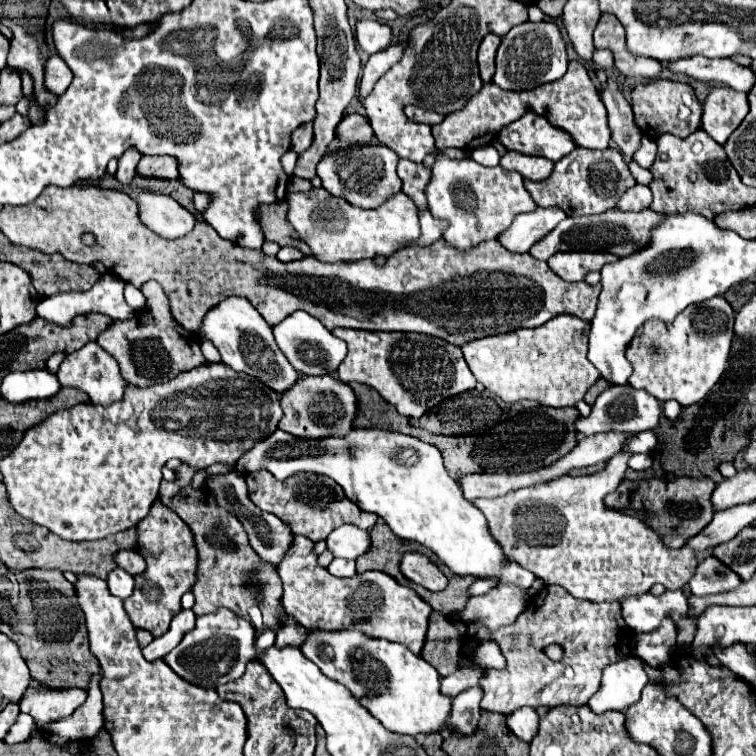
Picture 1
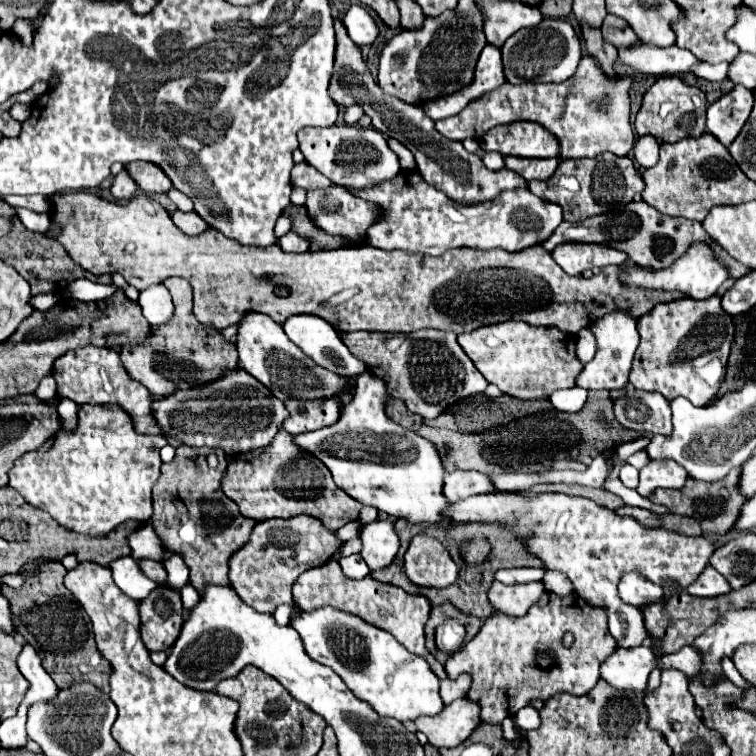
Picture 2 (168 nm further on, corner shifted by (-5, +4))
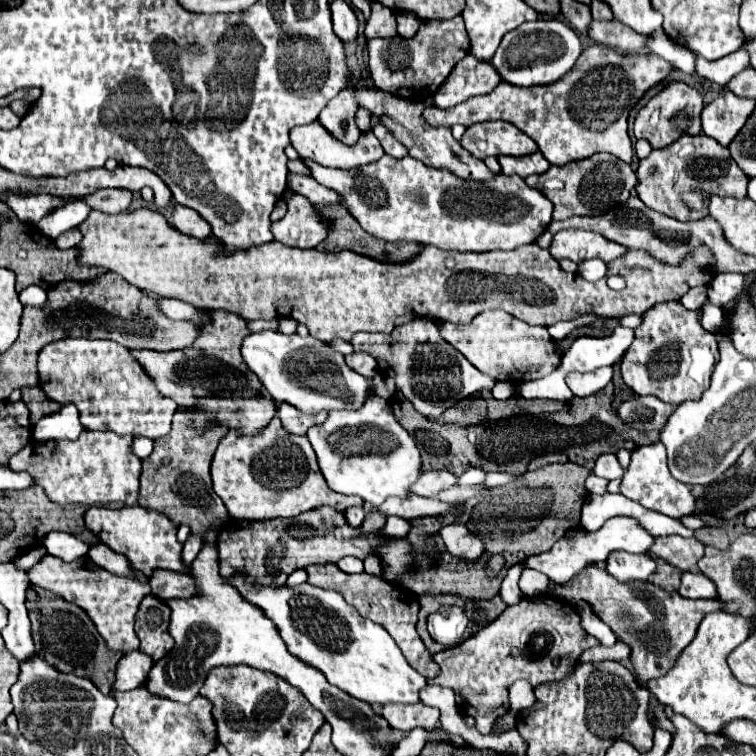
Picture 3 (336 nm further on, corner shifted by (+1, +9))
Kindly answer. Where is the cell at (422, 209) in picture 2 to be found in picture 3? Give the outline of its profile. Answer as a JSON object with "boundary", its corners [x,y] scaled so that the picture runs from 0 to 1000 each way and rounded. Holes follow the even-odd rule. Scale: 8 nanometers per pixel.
{"boundary":[[[516,205],[503,208],[495,216],[484,216],[468,224],[437,224],[413,210],[402,210],[402,218],[410,224],[410,231],[429,247],[444,253],[452,261],[458,276],[471,287],[476,300],[508,319],[550,319],[561,324],[574,324],[582,329],[601,332],[653,332],[653,329],[683,329],[706,316],[725,303],[730,292],[730,269],[714,253],[701,250],[690,234],[675,234],[659,229],[648,239],[616,239],[598,231],[590,224],[571,224],[548,208],[537,205],[521,210]]]}

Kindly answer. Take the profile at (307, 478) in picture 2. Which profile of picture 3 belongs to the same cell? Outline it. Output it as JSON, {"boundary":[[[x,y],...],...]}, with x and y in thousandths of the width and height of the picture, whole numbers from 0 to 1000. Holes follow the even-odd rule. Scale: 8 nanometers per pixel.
{"boundary":[[[368,549],[360,552],[354,565],[344,567],[344,573],[333,578],[310,567],[302,570],[280,607],[280,639],[286,655],[296,663],[302,681],[307,687],[325,689],[392,684],[423,668],[458,676],[466,668],[481,665],[476,657],[450,655],[431,642],[407,578],[394,578],[376,570]]]}

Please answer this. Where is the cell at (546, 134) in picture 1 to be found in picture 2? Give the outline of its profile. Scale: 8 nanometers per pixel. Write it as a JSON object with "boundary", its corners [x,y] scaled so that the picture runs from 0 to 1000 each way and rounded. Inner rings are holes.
{"boundary":[[[675,161],[651,169],[643,183],[635,185],[635,196],[643,201],[661,201],[664,206],[690,209],[738,209],[741,188],[730,175],[709,161]]]}

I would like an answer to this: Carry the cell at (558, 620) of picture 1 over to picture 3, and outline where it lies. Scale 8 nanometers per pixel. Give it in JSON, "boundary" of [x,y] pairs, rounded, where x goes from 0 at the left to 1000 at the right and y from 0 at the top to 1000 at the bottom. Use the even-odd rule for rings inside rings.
{"boundary":[[[693,790],[614,851],[577,864],[574,874],[582,880],[582,893],[569,903],[595,909],[608,943],[627,948],[630,964],[646,972],[656,948],[672,940],[672,909],[683,898],[696,898],[706,909],[722,901],[741,901],[759,888],[767,864],[786,853],[791,848],[772,837],[757,798],[730,790]]]}

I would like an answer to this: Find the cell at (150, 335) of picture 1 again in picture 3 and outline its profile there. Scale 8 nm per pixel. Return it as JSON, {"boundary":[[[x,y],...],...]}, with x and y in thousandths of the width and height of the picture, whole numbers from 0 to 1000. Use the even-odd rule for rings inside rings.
{"boundary":[[[291,409],[280,414],[280,425],[278,430],[265,430],[265,448],[249,462],[222,467],[175,464],[185,483],[196,488],[196,496],[201,496],[214,522],[249,541],[259,538],[259,528],[265,525],[341,525],[349,517],[347,504],[328,488],[317,470],[320,451],[331,440],[325,422]]]}

